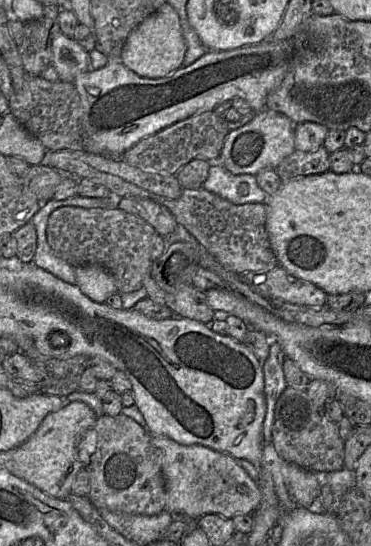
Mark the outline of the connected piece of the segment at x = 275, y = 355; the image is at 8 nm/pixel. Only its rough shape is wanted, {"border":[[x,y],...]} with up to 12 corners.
{"border":[[272,342],[262,363],[266,415],[264,444],[272,443],[275,404],[288,386],[286,356]]}

